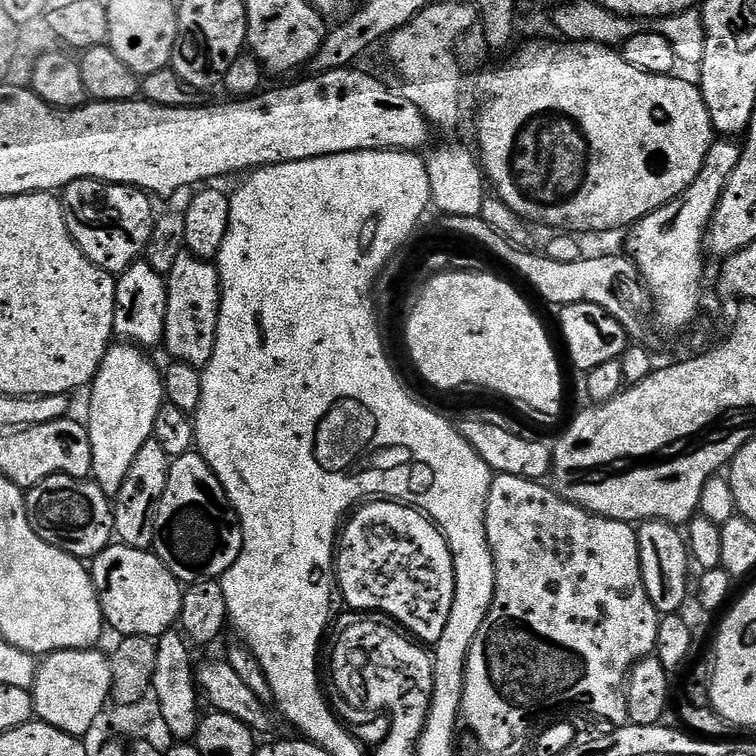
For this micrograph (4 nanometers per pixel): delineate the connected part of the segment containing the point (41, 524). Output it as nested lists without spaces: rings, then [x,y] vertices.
[[[53,476],[43,486],[27,493],[28,521],[42,542],[75,556],[81,562],[91,561],[114,540],[113,501],[91,479],[75,480]]]

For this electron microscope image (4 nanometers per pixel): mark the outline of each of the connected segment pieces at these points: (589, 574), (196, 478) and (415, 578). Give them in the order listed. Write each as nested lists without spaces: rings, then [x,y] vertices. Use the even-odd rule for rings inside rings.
[[[496,474],[492,478],[486,506],[486,534],[496,567],[496,589],[490,614],[486,614],[486,622],[482,622],[482,630],[478,630],[478,638],[474,638],[470,646],[455,736],[476,736],[478,732],[482,740],[502,740],[508,744],[516,736],[520,736],[522,730],[526,728],[528,714],[530,716],[528,738],[534,738],[538,742],[549,741],[550,736],[562,730],[576,736],[584,727],[594,727],[599,720],[612,724],[608,726],[613,729],[625,727],[629,723],[626,691],[628,674],[640,660],[655,653],[658,626],[662,619],[647,597],[646,586],[643,584],[637,529],[627,520],[611,520],[605,516],[596,516],[569,500],[563,500],[547,483],[518,478],[514,474]]]
[[[195,451],[173,459],[168,465],[166,490],[156,507],[156,529],[151,551],[180,580],[181,585],[220,580],[238,562],[244,549],[240,518],[228,501],[222,482]]]
[[[368,502],[357,507],[343,525],[338,540],[334,576],[338,581],[339,595],[340,592],[344,595],[350,607],[364,612],[360,614],[385,612],[389,621],[397,620],[392,622],[428,646],[435,646],[442,638],[446,630],[446,618],[450,618],[450,606],[454,602],[456,567],[452,564],[452,552],[444,536],[423,512],[399,502]]]

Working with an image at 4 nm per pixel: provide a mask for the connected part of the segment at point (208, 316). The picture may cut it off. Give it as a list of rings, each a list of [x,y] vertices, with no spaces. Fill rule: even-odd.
[[[185,250],[178,254],[174,270],[166,277],[168,301],[166,302],[166,330],[163,347],[168,348],[171,359],[178,364],[189,364],[203,370],[210,362],[218,334],[220,317],[220,272],[215,263],[200,260]]]

